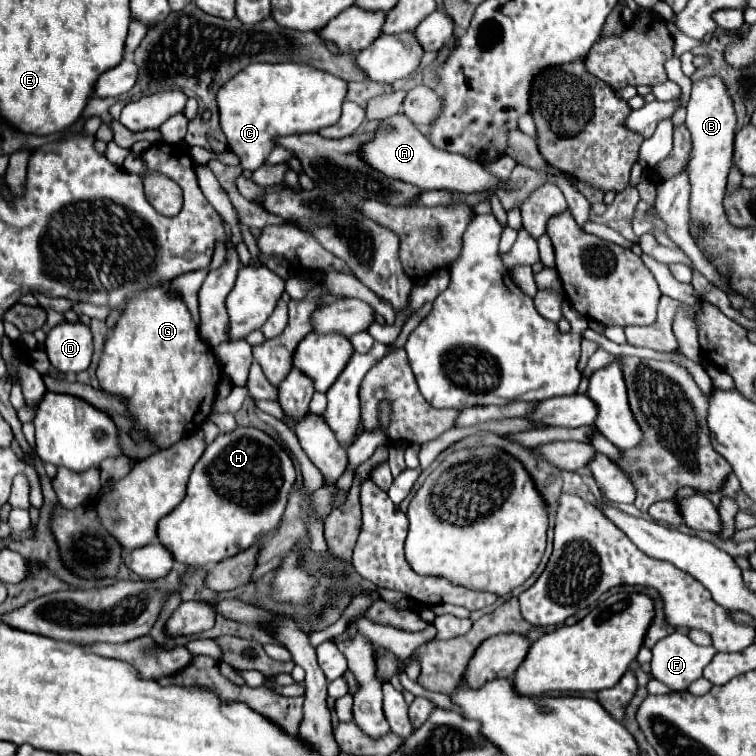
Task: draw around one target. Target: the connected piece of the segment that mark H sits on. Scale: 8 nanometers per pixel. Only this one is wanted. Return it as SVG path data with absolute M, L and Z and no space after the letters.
M235 428L235 432L219 434L213 444L209 444L203 456L197 460L189 484L187 496L183 502L165 518L159 520L157 526L157 540L163 544L175 558L185 566L207 566L237 552L257 544L269 532L279 528L281 516L287 506L287 494L295 482L295 466L289 454L265 432L257 428Z

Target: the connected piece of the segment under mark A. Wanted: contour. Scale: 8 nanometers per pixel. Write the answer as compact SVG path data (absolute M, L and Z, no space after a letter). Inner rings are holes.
M403 114L391 116L381 122L381 130L375 130L375 138L363 148L363 158L385 176L411 182L421 190L451 190L471 194L487 188L497 190L501 186L509 186L509 182L499 182L495 176L491 176L479 162L471 162L463 154L433 146L429 138L423 136L417 126L411 124L411 120L407 120L407 116ZM387 126L393 126L393 130L389 130Z

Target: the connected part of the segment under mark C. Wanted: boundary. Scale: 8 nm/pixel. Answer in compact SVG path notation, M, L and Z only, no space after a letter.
M249 64L219 88L217 92L219 124L225 134L229 150L241 158L241 168L253 172L265 164L279 136L319 132L321 128L335 124L341 116L341 104L345 100L345 94L347 94L345 80L339 80L337 76L319 72L315 68L307 68L305 64Z

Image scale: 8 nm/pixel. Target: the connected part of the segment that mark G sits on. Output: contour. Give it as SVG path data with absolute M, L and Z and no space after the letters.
M157 284L125 300L123 312L105 340L97 378L103 390L127 398L137 430L149 434L161 448L167 448L207 420L221 368L213 350L201 340L197 322L183 298L169 284Z

